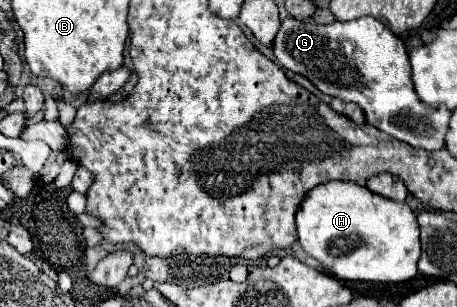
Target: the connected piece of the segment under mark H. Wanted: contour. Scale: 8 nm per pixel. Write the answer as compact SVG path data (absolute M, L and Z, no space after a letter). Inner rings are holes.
M353 182L315 186L297 210L297 232L303 250L317 258L339 280L401 284L417 276L419 224L405 202L369 192Z

